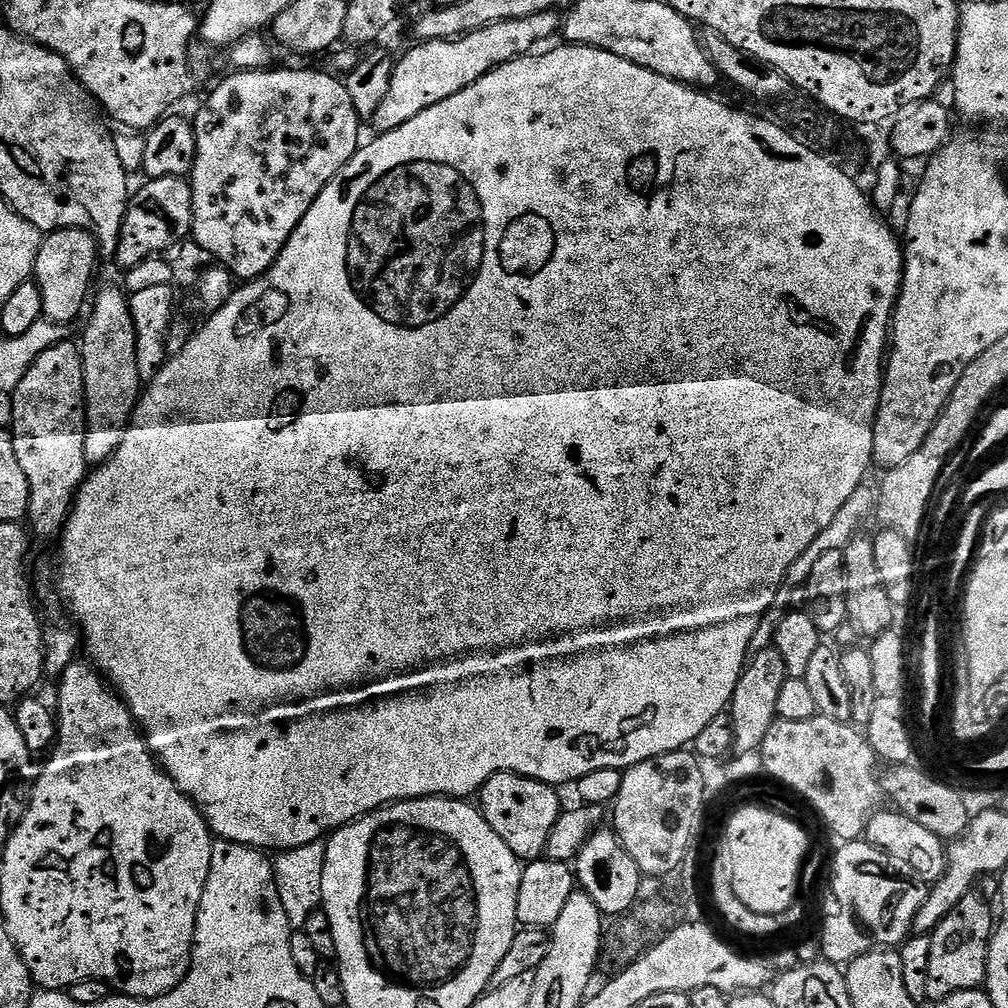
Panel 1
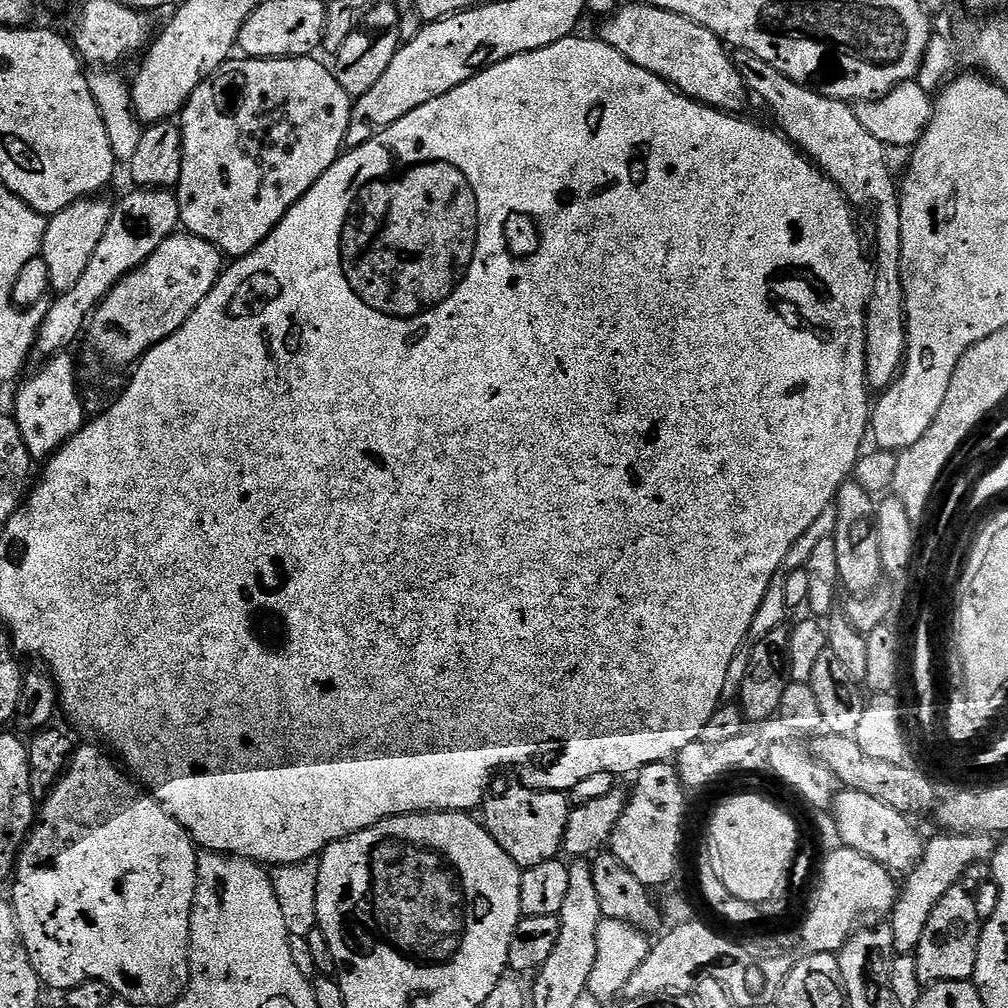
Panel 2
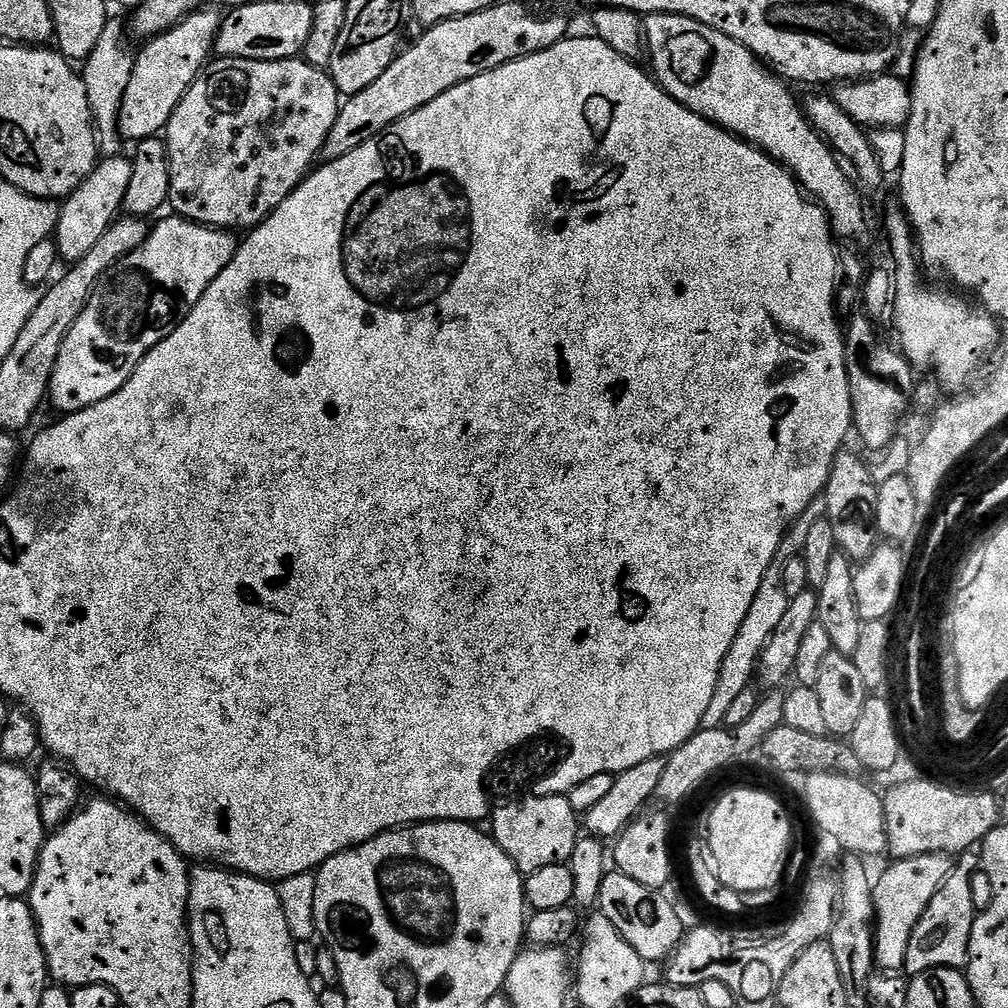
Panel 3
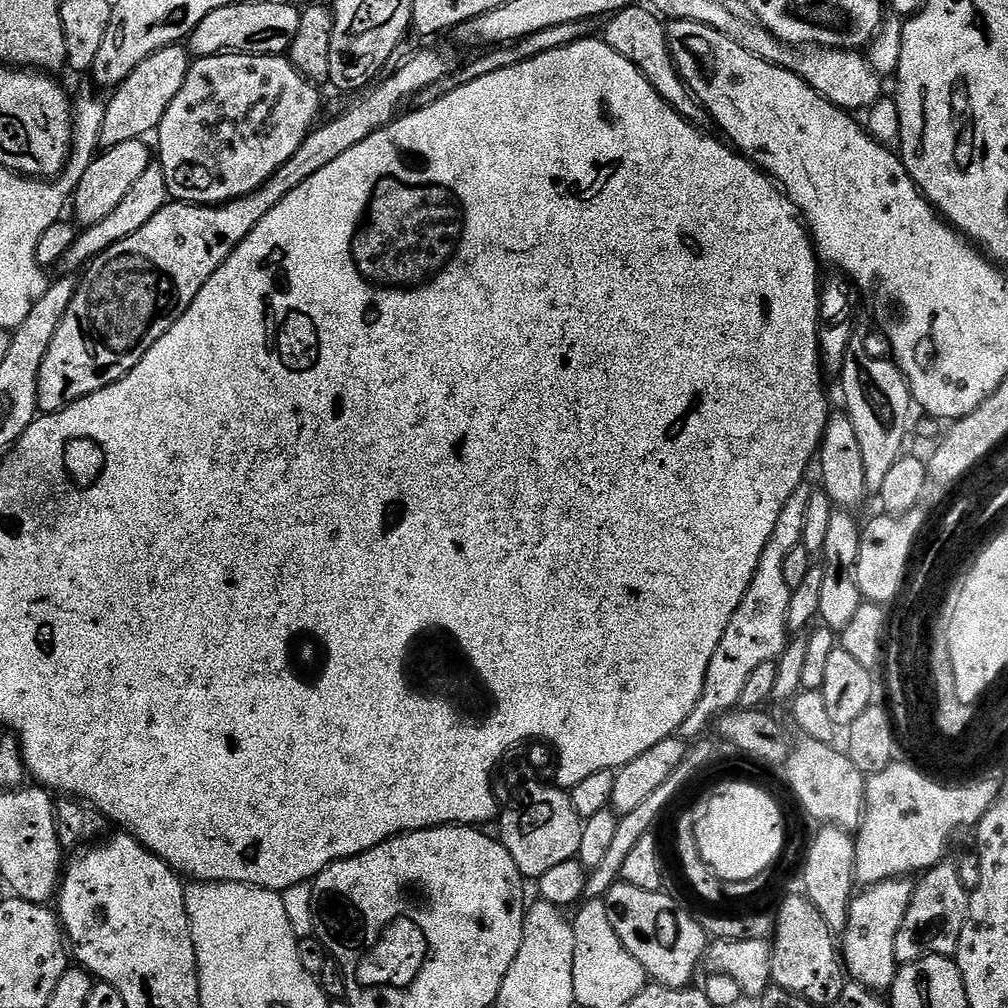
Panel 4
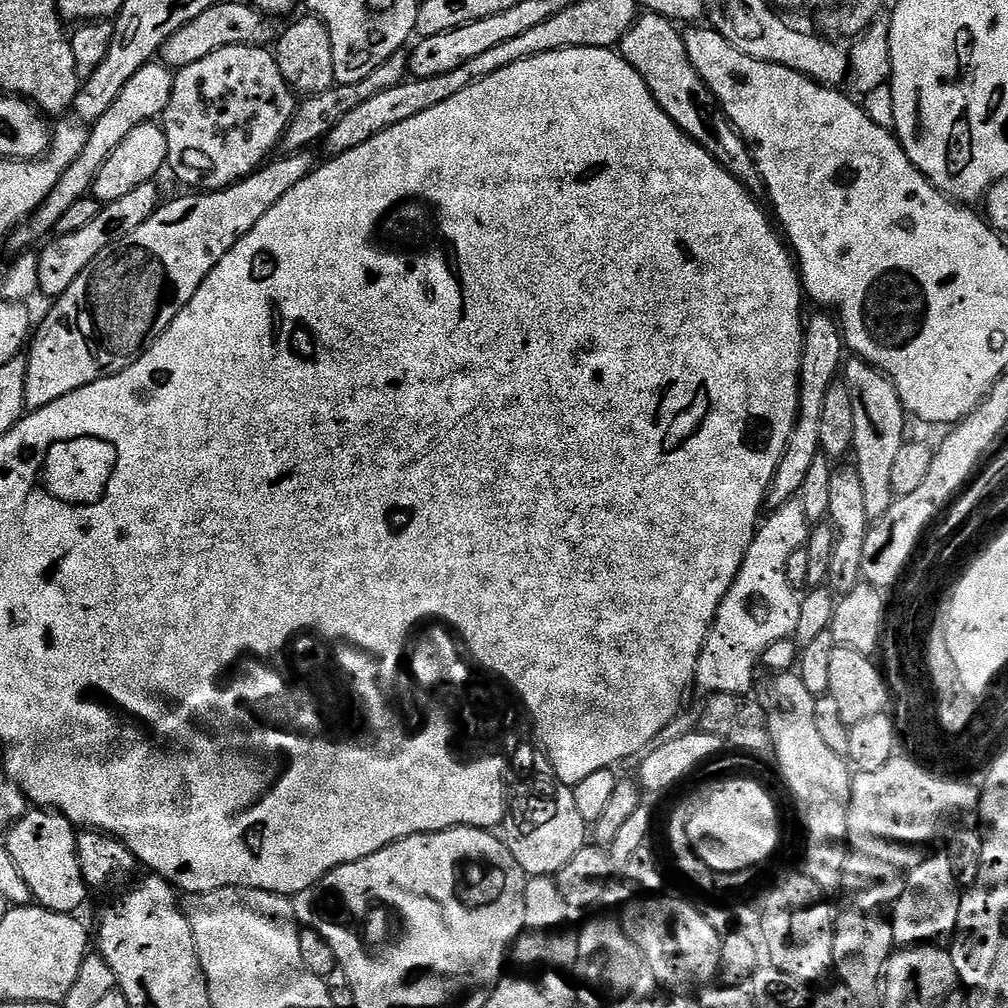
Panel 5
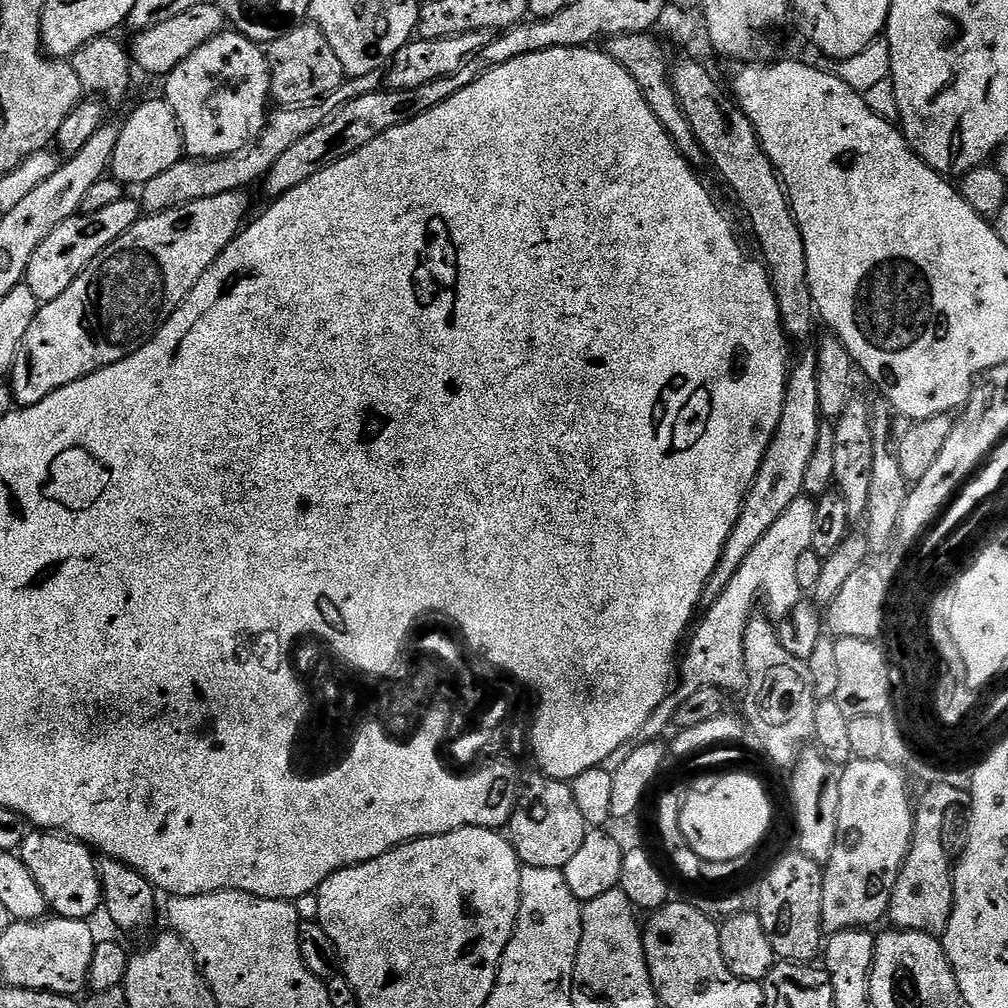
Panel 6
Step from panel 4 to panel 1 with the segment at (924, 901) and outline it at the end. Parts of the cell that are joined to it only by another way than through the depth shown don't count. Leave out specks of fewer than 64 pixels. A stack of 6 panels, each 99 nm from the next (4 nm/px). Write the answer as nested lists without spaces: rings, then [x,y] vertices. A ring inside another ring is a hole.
[[[969,894],[946,914],[946,918],[932,931],[930,942],[930,978],[928,1000],[939,1002],[960,992],[979,989],[986,978],[988,947],[994,931],[994,916],[984,900]]]

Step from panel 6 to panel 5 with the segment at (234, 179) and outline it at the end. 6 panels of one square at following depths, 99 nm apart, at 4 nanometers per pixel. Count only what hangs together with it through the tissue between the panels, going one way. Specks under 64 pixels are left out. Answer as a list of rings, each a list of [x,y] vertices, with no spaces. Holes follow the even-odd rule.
[[[401,50],[390,54],[390,58],[386,58],[386,62],[382,62],[382,66],[378,66],[378,70],[366,74],[366,78],[360,79],[359,82],[335,83],[320,96],[308,96],[305,104],[303,101],[297,107],[296,113],[292,115],[292,120],[288,123],[284,136],[280,139],[279,151],[285,156],[294,156],[297,152],[311,149],[313,147],[311,144],[319,145],[323,141],[324,135],[330,130],[334,130],[334,126],[338,126],[338,122],[342,122],[342,118],[346,118],[346,114],[350,114],[350,110],[362,106],[362,102],[370,102],[370,98],[374,98],[374,94],[394,90],[394,86],[403,84],[405,80],[409,79],[409,76],[408,52]]]

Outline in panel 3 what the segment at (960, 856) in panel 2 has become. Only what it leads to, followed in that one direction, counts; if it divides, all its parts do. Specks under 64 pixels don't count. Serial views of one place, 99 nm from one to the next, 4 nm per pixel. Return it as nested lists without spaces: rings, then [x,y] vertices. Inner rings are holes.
[[[927,852],[921,856],[906,856],[897,859],[872,885],[872,898],[876,911],[876,954],[874,964],[881,973],[896,974],[903,969],[906,946],[910,944],[910,934],[922,916],[922,910],[938,894],[944,880],[953,870],[954,864],[947,855]]]

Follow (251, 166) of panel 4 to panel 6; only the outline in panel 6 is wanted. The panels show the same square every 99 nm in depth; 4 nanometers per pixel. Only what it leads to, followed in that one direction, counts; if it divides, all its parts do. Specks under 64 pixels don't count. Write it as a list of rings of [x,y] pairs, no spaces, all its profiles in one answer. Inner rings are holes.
[[[235,30],[222,31],[209,41],[202,42],[188,58],[174,66],[163,84],[163,99],[168,101],[176,121],[180,123],[184,151],[194,160],[222,158],[248,147],[260,135],[270,108],[272,79],[265,49],[257,41]]]

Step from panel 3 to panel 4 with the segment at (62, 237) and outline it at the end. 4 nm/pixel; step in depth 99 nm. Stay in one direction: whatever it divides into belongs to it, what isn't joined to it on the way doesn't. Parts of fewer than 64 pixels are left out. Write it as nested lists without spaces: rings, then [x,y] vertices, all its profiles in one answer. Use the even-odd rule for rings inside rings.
[[[131,140],[122,142],[122,146],[103,149],[95,160],[90,162],[86,174],[82,174],[82,182],[78,182],[76,193],[72,195],[71,207],[76,207],[74,220],[77,225],[89,226],[102,222],[106,214],[114,211],[114,206],[126,198],[126,193],[130,191],[130,186],[146,174],[148,167],[154,163],[154,152],[147,148],[144,140]]]

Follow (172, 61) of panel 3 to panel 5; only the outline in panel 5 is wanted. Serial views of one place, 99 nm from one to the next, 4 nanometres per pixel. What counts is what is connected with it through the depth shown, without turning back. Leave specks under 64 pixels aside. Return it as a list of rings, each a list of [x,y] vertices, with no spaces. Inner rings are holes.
[[[163,62],[143,64],[140,67],[138,74],[134,74],[134,78],[130,78],[130,82],[126,82],[126,86],[122,86],[122,94],[118,94],[118,98],[114,98],[110,110],[106,110],[106,114],[102,114],[96,119],[95,124],[91,125],[86,150],[82,150],[82,154],[78,154],[74,166],[70,166],[70,170],[66,170],[66,174],[62,174],[58,186],[54,186],[54,190],[50,190],[46,202],[42,202],[42,206],[37,210],[35,216],[27,221],[26,226],[21,226],[12,233],[11,247],[20,248],[16,250],[31,249],[28,247],[35,242],[36,236],[42,235],[43,232],[51,233],[55,229],[58,218],[62,218],[62,214],[66,214],[66,210],[70,210],[70,206],[74,206],[74,202],[85,199],[91,193],[92,183],[98,178],[98,170],[102,170],[102,162],[106,162],[106,158],[110,158],[110,154],[114,154],[114,150],[118,150],[118,146],[125,140],[126,134],[130,134],[130,130],[134,130],[134,126],[142,126],[163,117],[166,106],[170,102],[173,79],[173,69]]]

